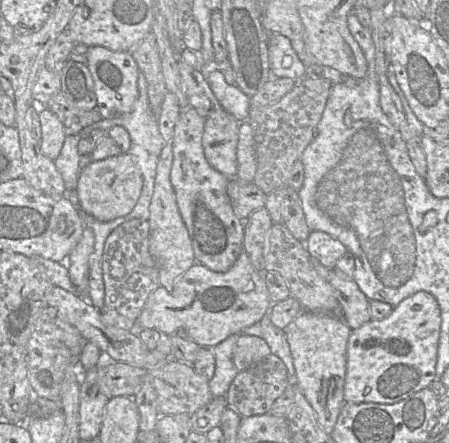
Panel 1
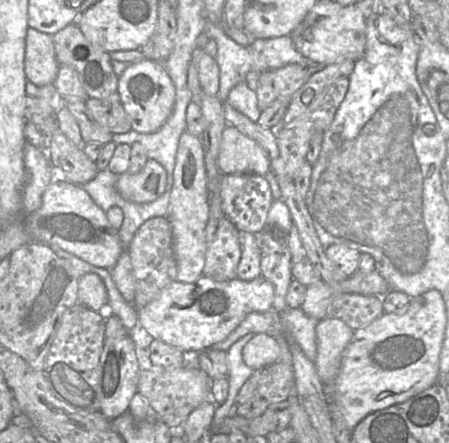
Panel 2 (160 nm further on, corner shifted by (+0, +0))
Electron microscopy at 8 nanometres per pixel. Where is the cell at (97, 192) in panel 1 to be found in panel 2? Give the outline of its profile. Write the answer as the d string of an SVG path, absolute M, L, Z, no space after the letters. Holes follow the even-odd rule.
M148 159L140 172L118 175L116 189L123 199L147 203L158 199L167 187L167 171L156 160Z

